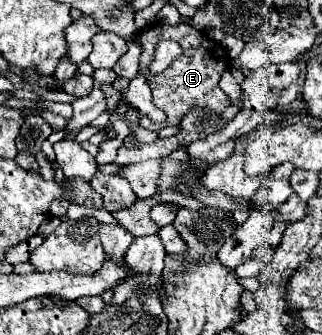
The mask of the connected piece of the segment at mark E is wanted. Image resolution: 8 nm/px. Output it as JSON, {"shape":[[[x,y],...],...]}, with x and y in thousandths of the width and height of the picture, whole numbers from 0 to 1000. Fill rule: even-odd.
{"shape":[[[472,69],[447,87],[429,93],[422,116],[416,116],[435,140],[435,206],[429,218],[453,230],[466,266],[472,266],[472,307],[484,319],[497,319],[503,331],[516,331],[516,361],[509,367],[478,367],[478,391],[497,391],[503,379],[522,373],[553,373],[553,361],[584,343],[596,331],[596,319],[621,319],[634,337],[671,337],[683,343],[708,313],[714,296],[708,284],[677,260],[683,224],[714,200],[714,176],[708,158],[696,152],[696,140],[665,122],[658,110],[646,110],[627,93],[609,93],[602,81],[578,75],[578,69],[553,69],[553,75],[509,75],[509,69]],[[497,116],[534,116],[565,140],[565,164],[509,212],[491,224],[466,218],[466,188],[472,188],[472,164],[484,146],[484,128]]]}

